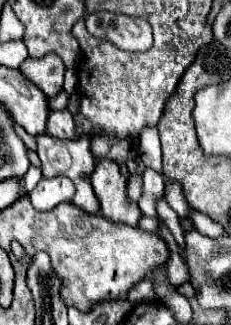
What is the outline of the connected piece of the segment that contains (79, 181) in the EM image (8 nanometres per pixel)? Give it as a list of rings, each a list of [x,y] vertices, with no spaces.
[[[49,134],[37,136],[37,154],[43,162],[43,176],[53,178],[53,176],[67,176],[75,184],[75,196],[71,198],[71,204],[81,208],[83,212],[89,214],[99,214],[99,200],[91,188],[91,174],[95,168],[95,158],[91,154],[91,136],[79,136],[77,140],[57,140]]]

